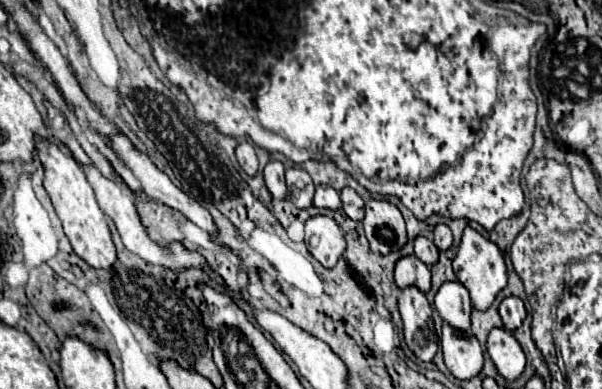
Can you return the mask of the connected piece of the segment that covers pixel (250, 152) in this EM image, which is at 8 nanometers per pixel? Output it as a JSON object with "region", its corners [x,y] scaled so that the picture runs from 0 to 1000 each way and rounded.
{"region":[[[400,365],[390,386],[394,396],[394,411],[397,411],[397,427],[410,442],[410,452],[424,452],[427,447],[427,432],[430,432],[430,416],[427,416],[427,401],[424,401],[424,386],[414,365]]]}

